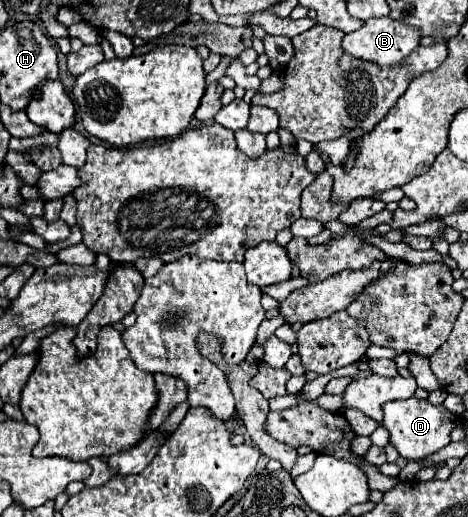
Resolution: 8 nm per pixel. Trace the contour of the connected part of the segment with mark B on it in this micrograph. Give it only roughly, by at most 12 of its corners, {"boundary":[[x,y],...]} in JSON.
{"boundary":[[377,17],[343,37],[343,49],[377,65],[399,65],[421,33]]}

